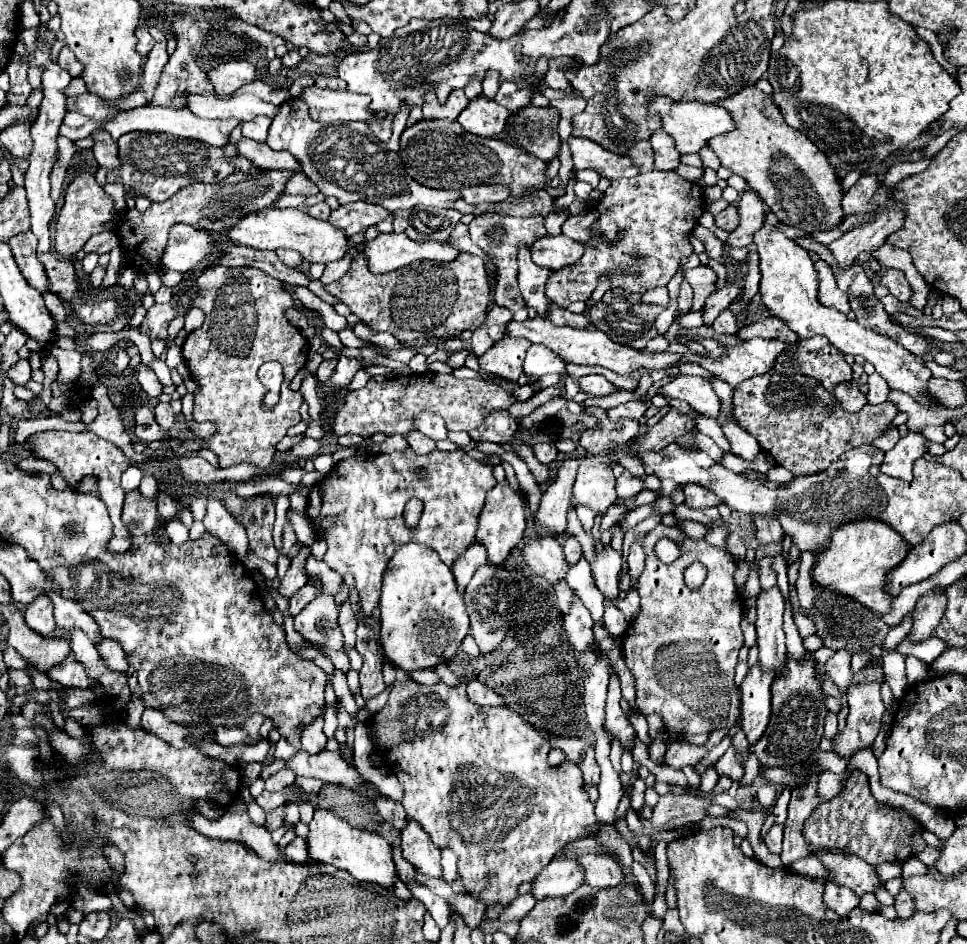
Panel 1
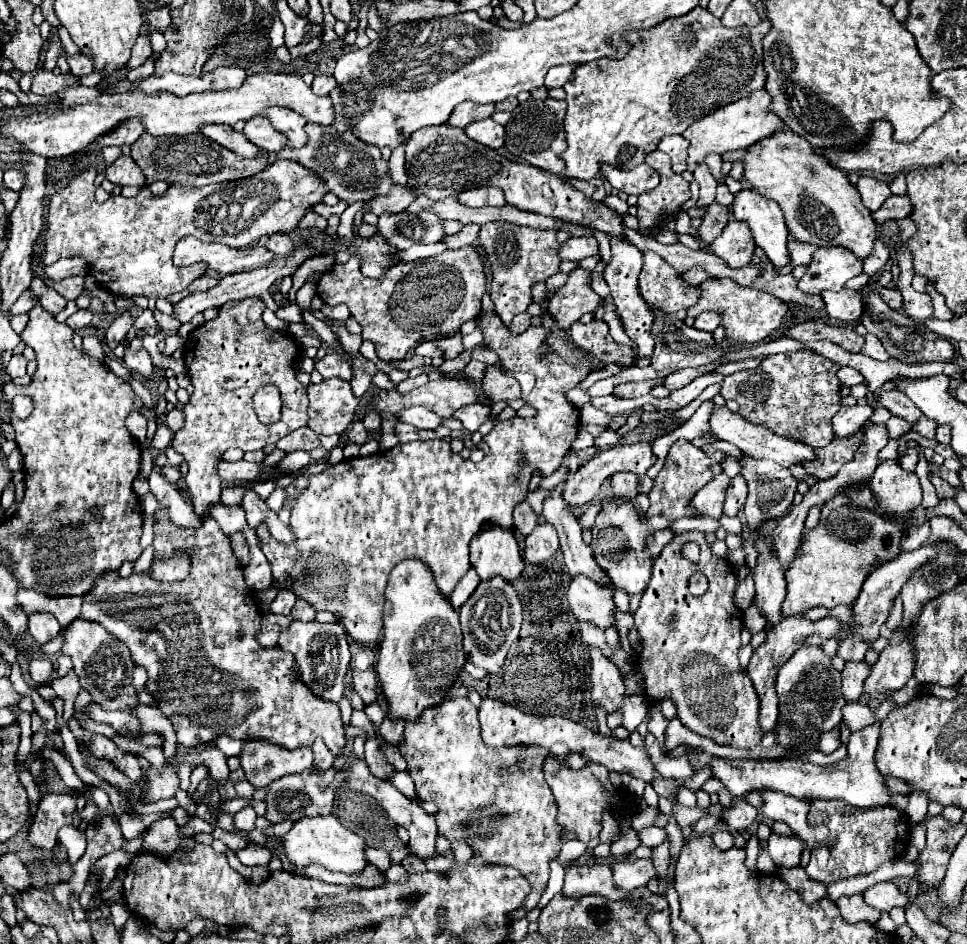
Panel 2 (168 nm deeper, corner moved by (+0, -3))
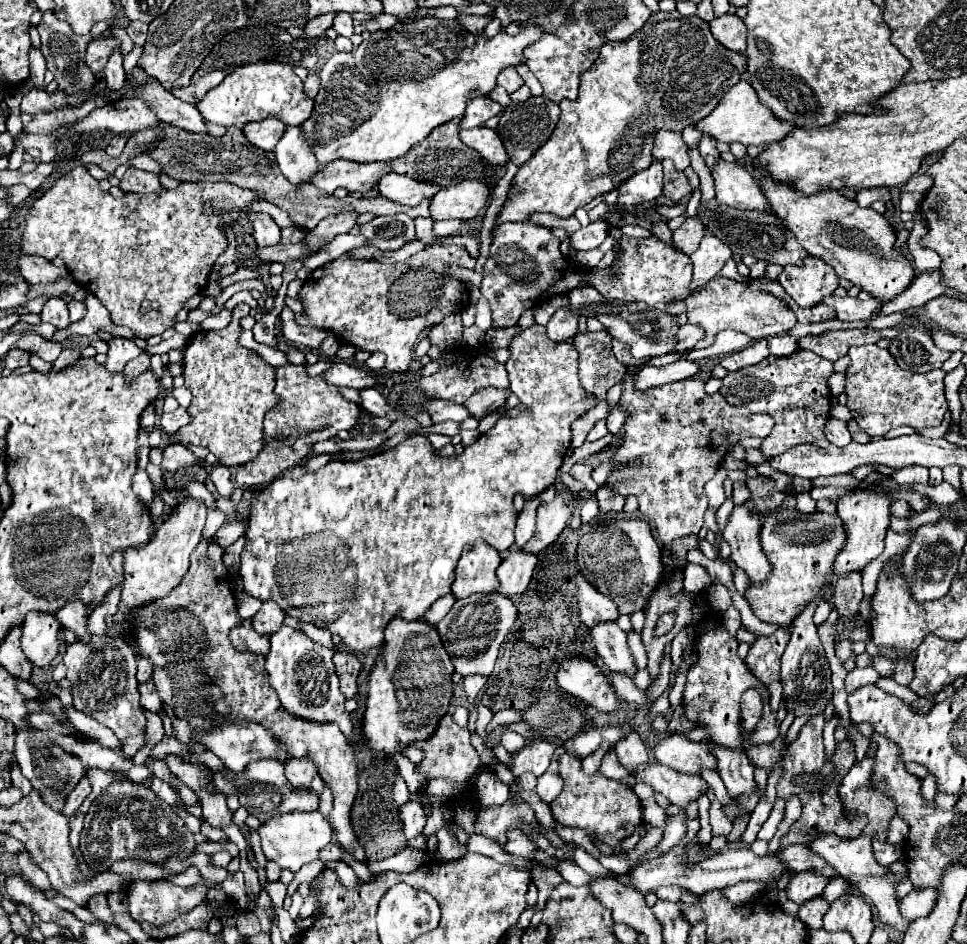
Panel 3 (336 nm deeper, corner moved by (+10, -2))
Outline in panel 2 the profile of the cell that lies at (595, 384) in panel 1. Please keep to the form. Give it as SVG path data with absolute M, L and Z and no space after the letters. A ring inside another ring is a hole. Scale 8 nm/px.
M652 379L652 381L640 381L640 383L622 383L614 387L614 397L626 399L626 397L642 397L648 395L654 385L662 385L662 379Z

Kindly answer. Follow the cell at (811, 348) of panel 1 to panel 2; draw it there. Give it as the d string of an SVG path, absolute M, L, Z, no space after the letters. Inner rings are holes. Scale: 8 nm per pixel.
M800 349L800 351L794 351L790 355L766 357L756 369L738 371L738 373L724 377L720 395L724 399L738 401L742 417L746 417L752 423L760 423L782 437L808 443L810 447L826 447L834 437L832 417L842 407L842 403L840 403L842 401L842 397L840 397L842 385L840 385L840 379L836 377L836 371L838 371L838 365L834 361L826 359L824 355L818 355L812 349Z

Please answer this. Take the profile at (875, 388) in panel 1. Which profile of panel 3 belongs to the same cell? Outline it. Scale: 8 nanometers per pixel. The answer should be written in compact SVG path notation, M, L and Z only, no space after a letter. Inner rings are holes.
M876 344L852 346L848 350L850 364L846 370L846 394L848 410L852 412L858 426L868 436L884 436L888 430L898 426L926 428L940 426L948 408L944 398L944 374L942 370L930 370L926 374L914 374L902 370L892 354Z

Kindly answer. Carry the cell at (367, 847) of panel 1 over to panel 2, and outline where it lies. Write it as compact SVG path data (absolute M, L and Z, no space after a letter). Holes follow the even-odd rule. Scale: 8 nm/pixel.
M334 815L326 817L304 817L294 823L294 827L284 835L284 849L292 863L296 865L312 865L318 863L326 867L328 871L340 871L346 875L360 873L368 861L366 861L366 841L352 833L348 827L344 827Z

